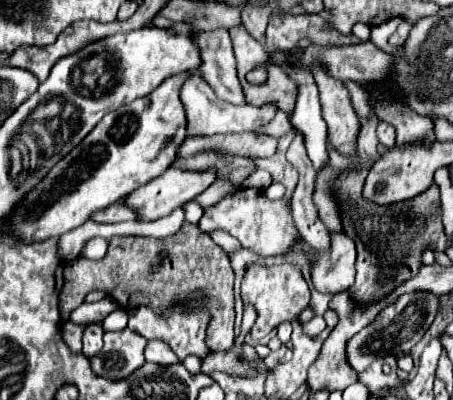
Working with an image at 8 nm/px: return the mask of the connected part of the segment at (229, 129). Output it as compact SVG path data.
M197 71L193 73L181 87L181 101L187 115L187 133L191 135L217 135L217 133L239 133L239 131L257 131L265 123L269 123L279 107L275 103L265 103L263 107L249 107L249 105L231 105L225 101L219 101L215 91L211 91L211 85L203 79L203 75Z

